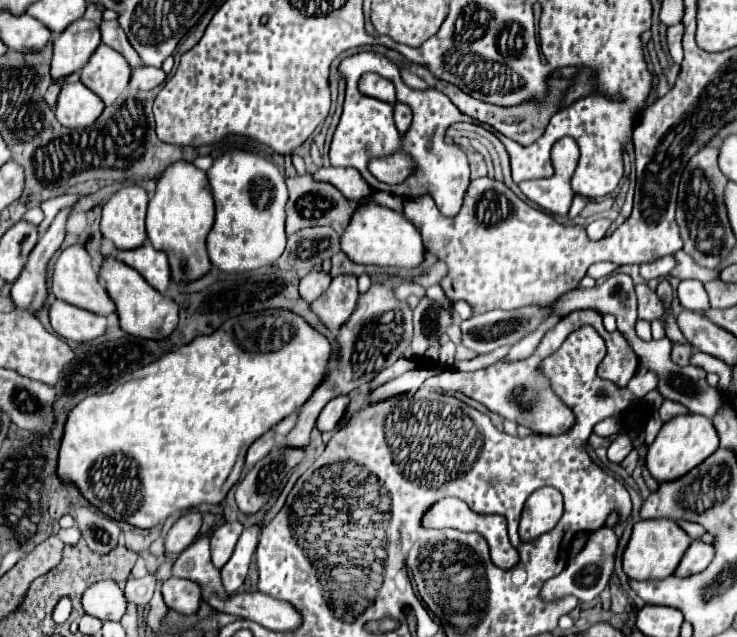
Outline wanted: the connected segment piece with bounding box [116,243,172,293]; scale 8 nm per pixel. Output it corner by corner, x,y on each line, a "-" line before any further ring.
150,243
132,249
132,251
118,251
116,259
124,261
132,269
136,269
154,289
166,293
172,277
170,277
170,263
166,253
160,253

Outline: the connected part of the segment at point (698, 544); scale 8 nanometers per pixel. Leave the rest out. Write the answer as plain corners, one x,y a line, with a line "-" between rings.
696,539
688,547
686,557
682,557
682,561
680,561
680,565
678,565
678,569
676,569
674,575
686,577
686,575
700,573
700,571
704,571
710,565
712,559
714,559
714,545

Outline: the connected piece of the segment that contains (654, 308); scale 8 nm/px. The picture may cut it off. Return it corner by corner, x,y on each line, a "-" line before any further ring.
636,285
636,295
638,295
638,319
654,321
664,313
662,301
646,285

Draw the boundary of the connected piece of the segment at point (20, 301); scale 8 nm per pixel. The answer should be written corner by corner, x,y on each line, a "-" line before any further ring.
68,207
62,209
44,237
38,241
34,251
30,253
30,259
26,263
26,269
18,277
18,281
10,289
10,301
14,309
28,311
30,315
36,315
42,307
44,301
48,299
48,263
54,257
54,253
60,249
64,241
64,223
68,217

